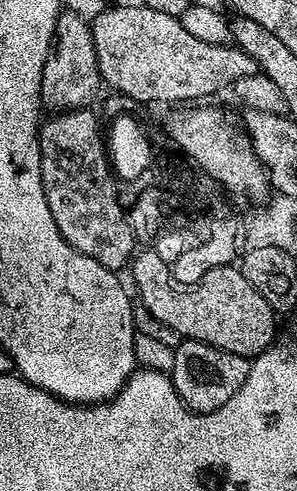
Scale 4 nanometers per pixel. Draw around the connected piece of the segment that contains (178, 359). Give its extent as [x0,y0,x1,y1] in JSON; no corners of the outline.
[170,340,252,414]

